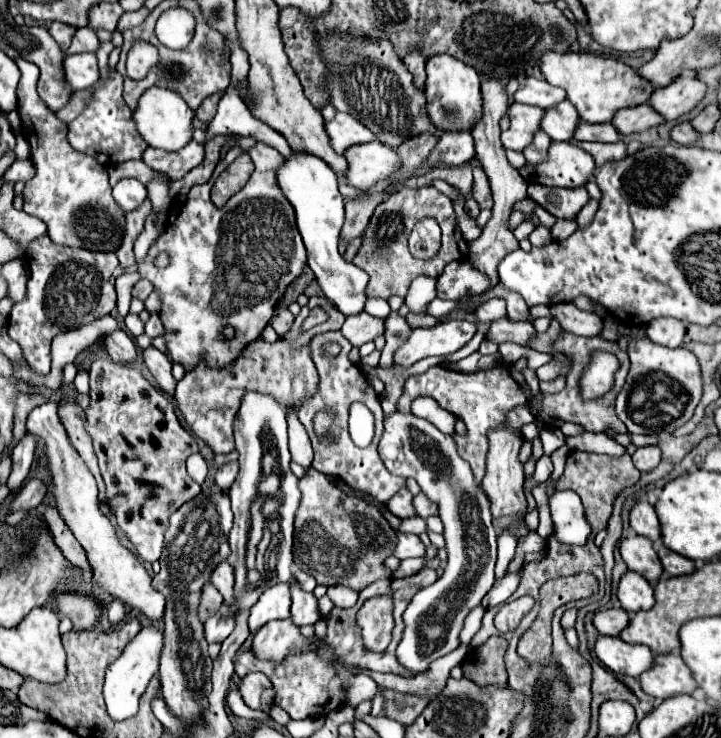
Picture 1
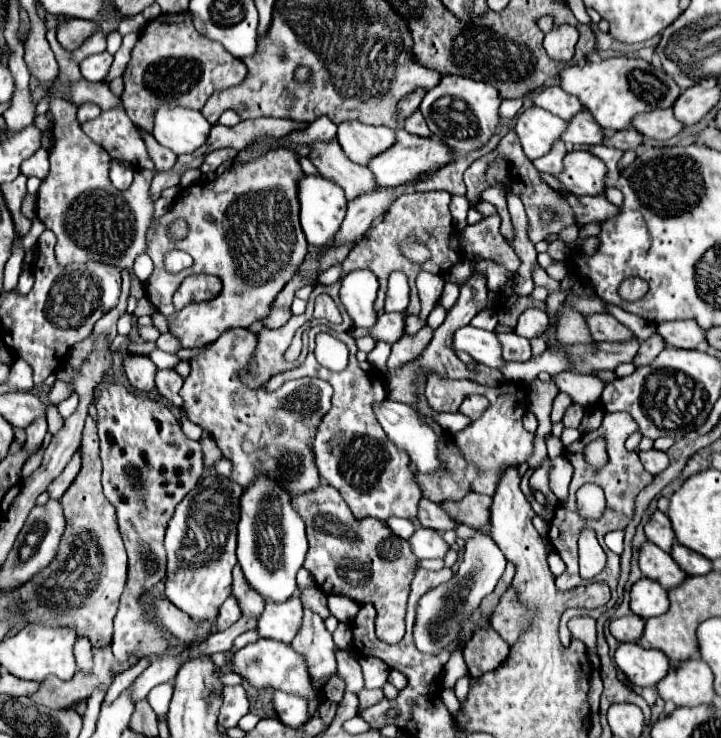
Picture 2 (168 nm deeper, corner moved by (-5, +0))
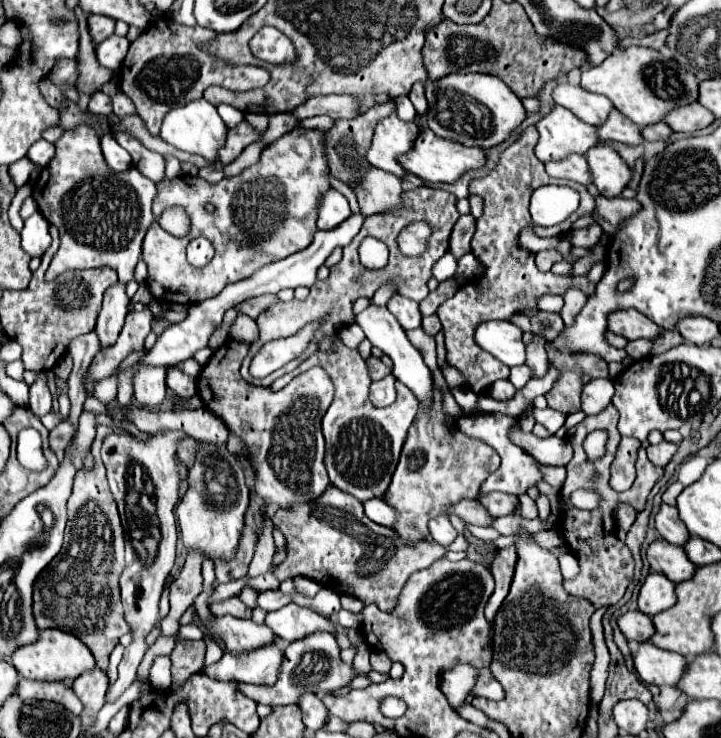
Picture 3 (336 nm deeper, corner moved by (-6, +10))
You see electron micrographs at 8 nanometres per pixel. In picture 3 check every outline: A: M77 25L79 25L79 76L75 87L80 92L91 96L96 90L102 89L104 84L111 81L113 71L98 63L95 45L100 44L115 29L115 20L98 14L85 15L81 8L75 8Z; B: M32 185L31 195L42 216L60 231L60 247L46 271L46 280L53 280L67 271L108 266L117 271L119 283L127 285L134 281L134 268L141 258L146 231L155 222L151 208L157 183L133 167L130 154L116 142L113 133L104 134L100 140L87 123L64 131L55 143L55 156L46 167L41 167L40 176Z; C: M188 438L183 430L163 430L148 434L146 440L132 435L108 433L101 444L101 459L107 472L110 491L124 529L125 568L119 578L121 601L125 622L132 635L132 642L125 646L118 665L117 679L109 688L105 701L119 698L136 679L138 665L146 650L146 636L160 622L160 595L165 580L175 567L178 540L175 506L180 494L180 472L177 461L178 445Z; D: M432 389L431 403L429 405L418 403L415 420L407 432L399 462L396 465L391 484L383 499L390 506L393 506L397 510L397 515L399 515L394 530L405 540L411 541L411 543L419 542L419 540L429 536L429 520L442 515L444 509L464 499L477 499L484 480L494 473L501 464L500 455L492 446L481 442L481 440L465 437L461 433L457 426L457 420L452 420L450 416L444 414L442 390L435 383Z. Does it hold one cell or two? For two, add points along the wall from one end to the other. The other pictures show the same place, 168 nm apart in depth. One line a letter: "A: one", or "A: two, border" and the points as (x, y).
A: two, border (87, 15), (88, 35), (95, 44)
B: two, border (101, 140), (101, 154), (113, 171), (119, 173), (133, 167)
C: one
D: one

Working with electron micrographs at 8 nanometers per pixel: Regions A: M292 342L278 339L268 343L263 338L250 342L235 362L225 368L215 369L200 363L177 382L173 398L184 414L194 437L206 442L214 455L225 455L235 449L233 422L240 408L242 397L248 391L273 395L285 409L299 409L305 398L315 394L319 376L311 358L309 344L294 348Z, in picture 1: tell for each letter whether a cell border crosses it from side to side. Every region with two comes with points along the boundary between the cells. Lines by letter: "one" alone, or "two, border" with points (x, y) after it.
A: one

